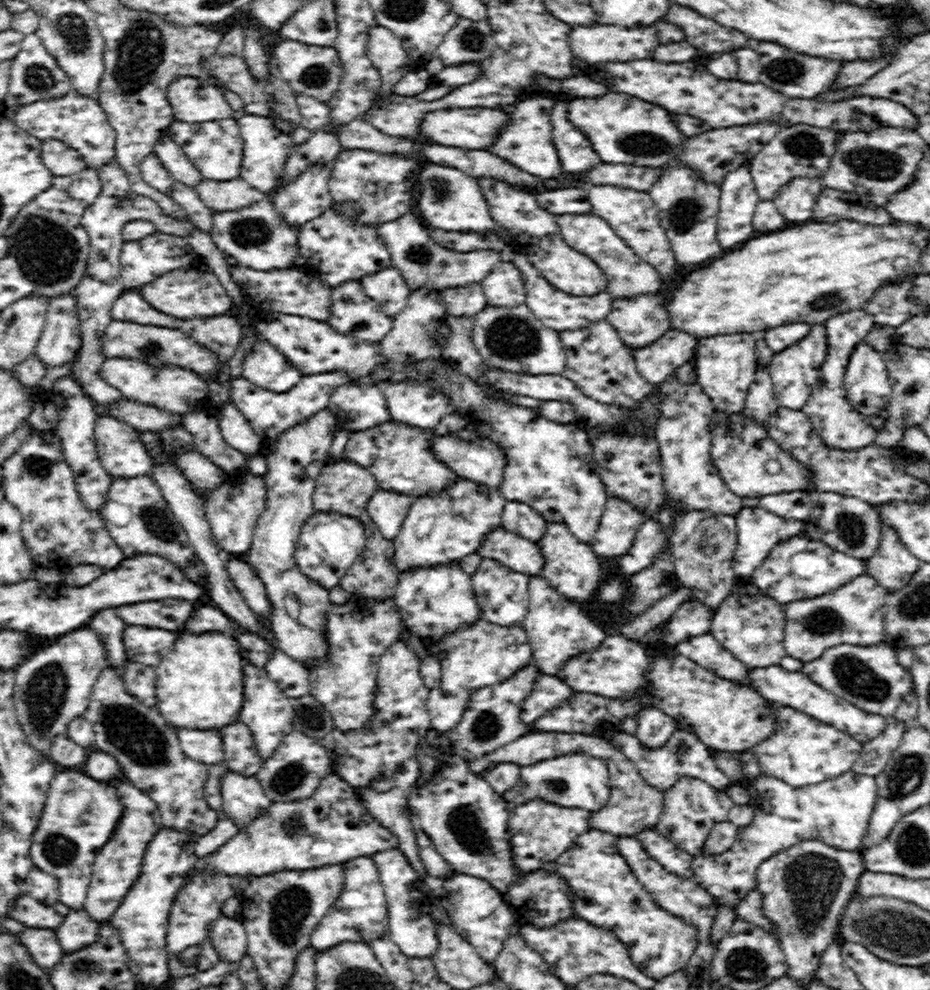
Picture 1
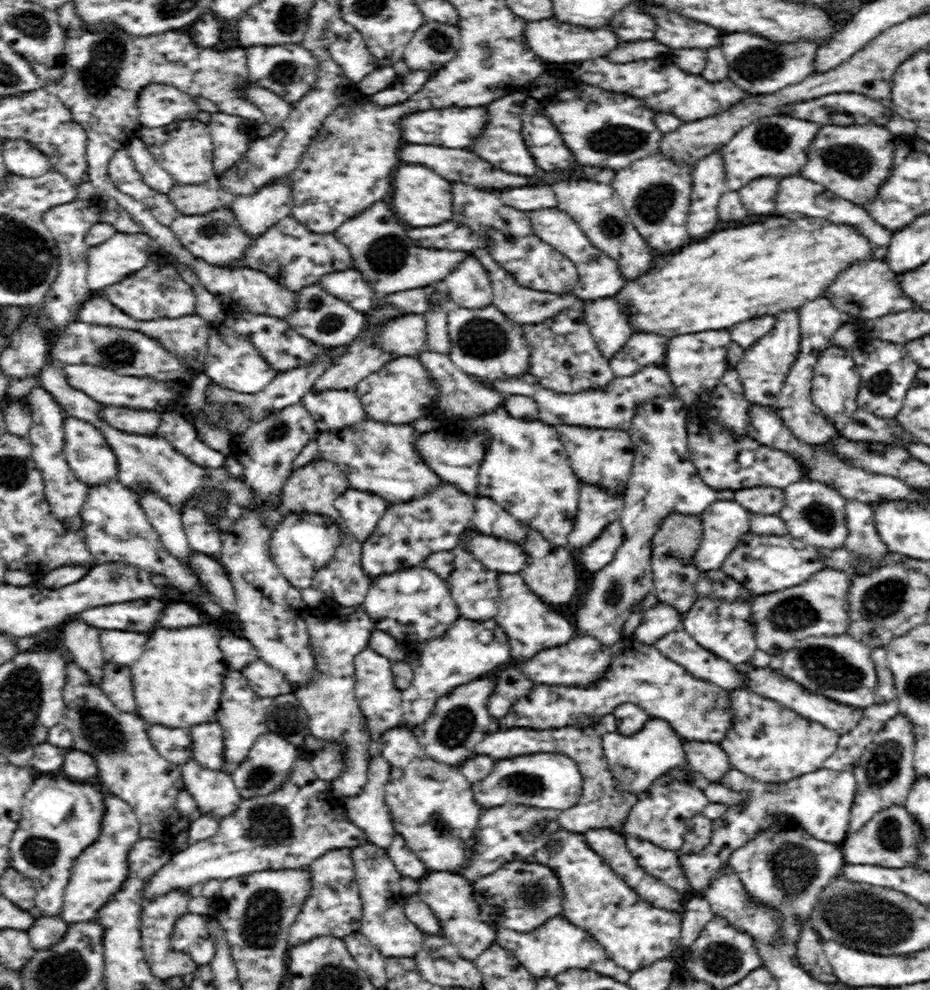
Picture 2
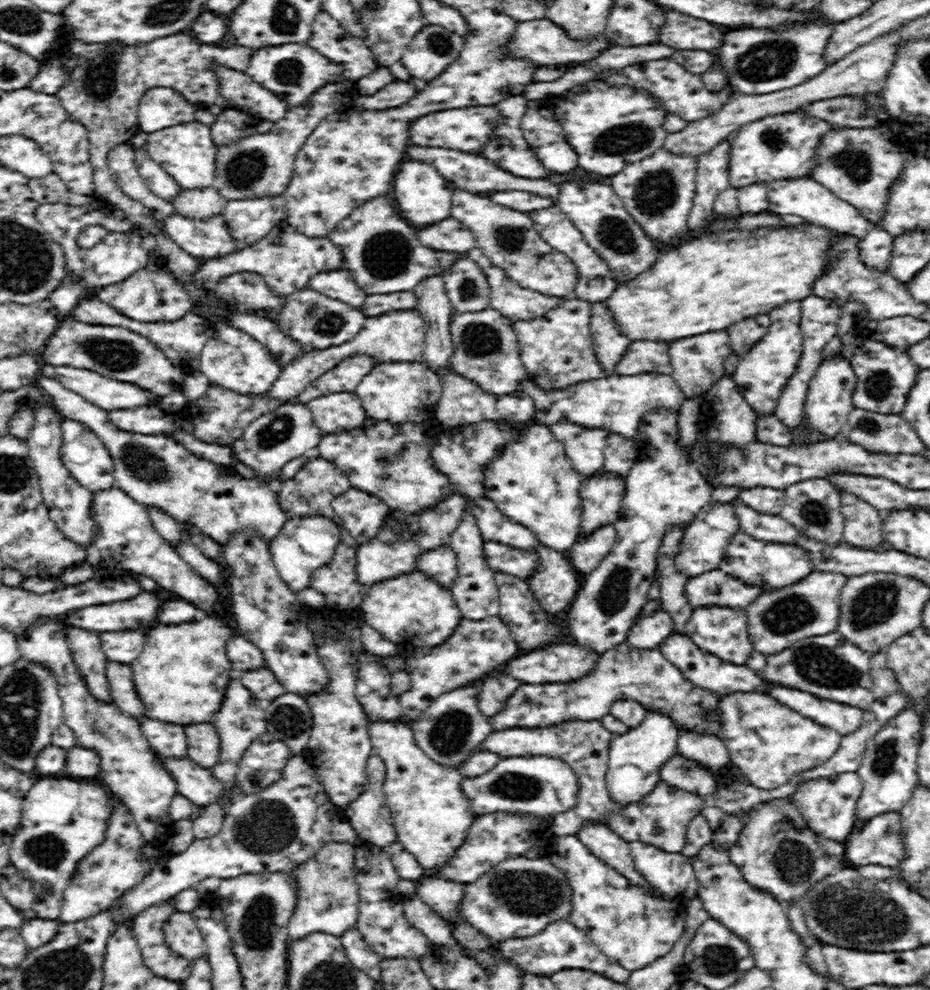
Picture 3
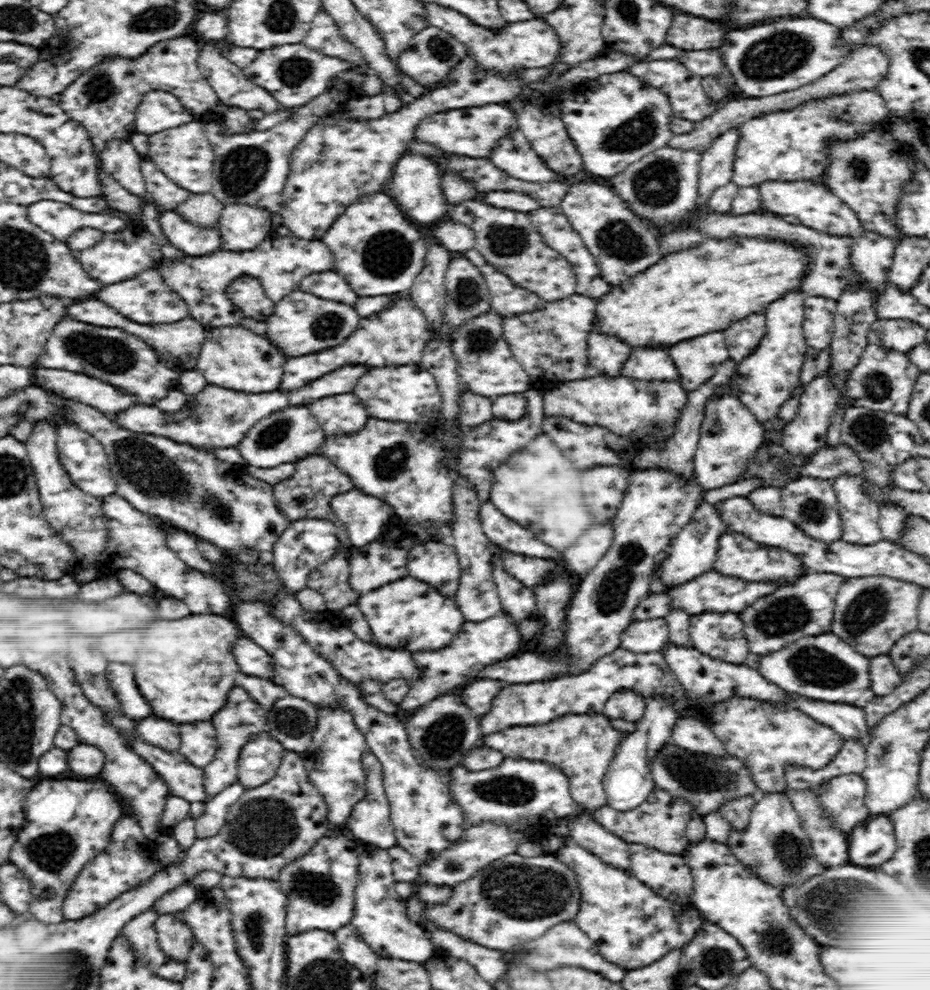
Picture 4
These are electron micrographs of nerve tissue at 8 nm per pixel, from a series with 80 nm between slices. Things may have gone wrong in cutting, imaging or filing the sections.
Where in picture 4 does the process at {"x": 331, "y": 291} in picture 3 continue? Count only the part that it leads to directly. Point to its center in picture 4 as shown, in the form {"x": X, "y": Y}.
{"x": 330, "y": 285}

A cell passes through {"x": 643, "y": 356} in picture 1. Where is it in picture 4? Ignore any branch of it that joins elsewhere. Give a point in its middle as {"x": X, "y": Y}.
{"x": 642, "y": 364}

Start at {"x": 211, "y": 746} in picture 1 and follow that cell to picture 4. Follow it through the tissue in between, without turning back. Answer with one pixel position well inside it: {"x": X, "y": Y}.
{"x": 160, "y": 733}

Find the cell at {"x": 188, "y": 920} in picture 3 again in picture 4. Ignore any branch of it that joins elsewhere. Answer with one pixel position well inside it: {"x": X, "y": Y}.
{"x": 176, "y": 939}

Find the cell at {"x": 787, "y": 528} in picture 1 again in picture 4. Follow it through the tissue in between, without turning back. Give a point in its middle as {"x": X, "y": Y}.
{"x": 694, "y": 550}

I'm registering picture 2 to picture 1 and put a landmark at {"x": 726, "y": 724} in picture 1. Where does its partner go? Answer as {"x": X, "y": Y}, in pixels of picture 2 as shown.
{"x": 701, "y": 718}

